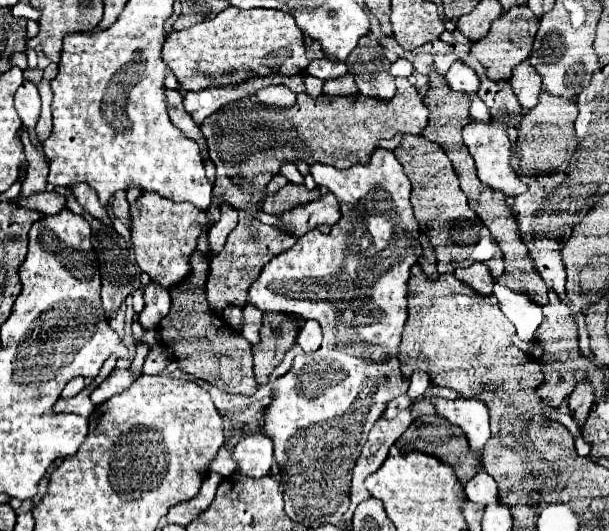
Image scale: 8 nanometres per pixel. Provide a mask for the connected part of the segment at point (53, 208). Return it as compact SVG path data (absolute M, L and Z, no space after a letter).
M56 191L36 193L36 195L30 195L28 199L22 199L20 203L22 203L22 207L40 211L44 215L56 215L62 209L66 209L66 197L60 195L60 193L56 193Z

